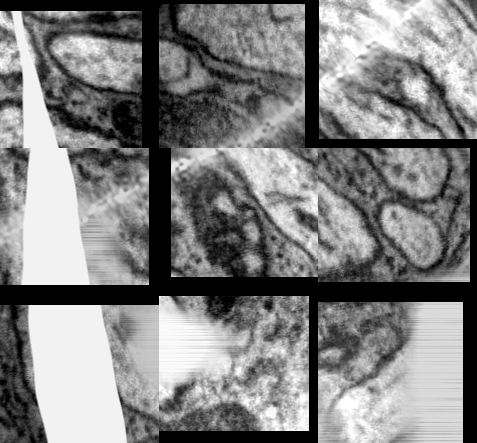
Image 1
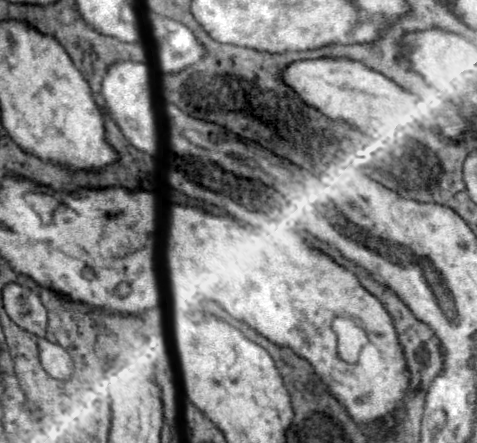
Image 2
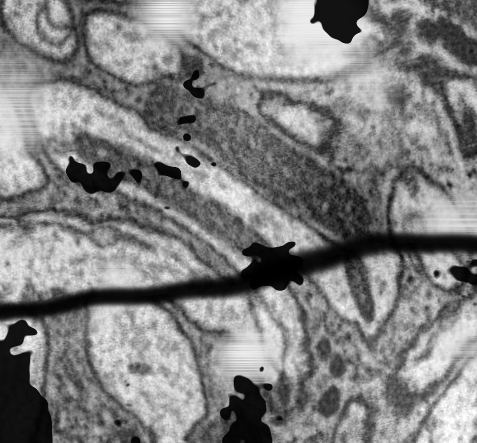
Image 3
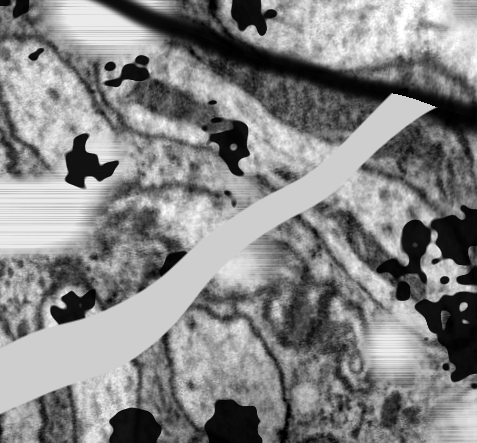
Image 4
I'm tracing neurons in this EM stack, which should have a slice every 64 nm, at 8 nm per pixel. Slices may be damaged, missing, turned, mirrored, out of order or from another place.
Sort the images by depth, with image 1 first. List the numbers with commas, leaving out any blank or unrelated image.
1, 4, 3, 2

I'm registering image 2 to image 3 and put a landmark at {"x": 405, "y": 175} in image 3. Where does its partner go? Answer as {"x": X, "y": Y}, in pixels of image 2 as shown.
{"x": 473, "y": 128}

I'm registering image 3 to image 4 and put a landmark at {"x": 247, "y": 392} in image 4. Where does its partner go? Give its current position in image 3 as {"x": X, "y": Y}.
{"x": 158, "y": 358}

